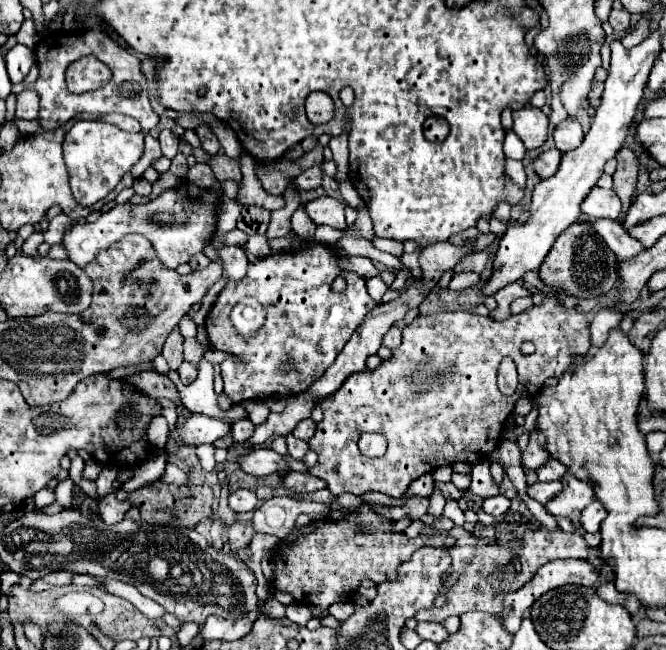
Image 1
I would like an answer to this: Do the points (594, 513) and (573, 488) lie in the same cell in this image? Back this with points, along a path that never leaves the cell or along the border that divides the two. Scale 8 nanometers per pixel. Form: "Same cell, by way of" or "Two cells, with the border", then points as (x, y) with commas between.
Two cells, with the border (579, 519), (580, 515), (582, 514), (582, 511), (586, 507), (588, 507), (588, 505), (592, 503), (592, 501), (594, 501), (595, 498)

